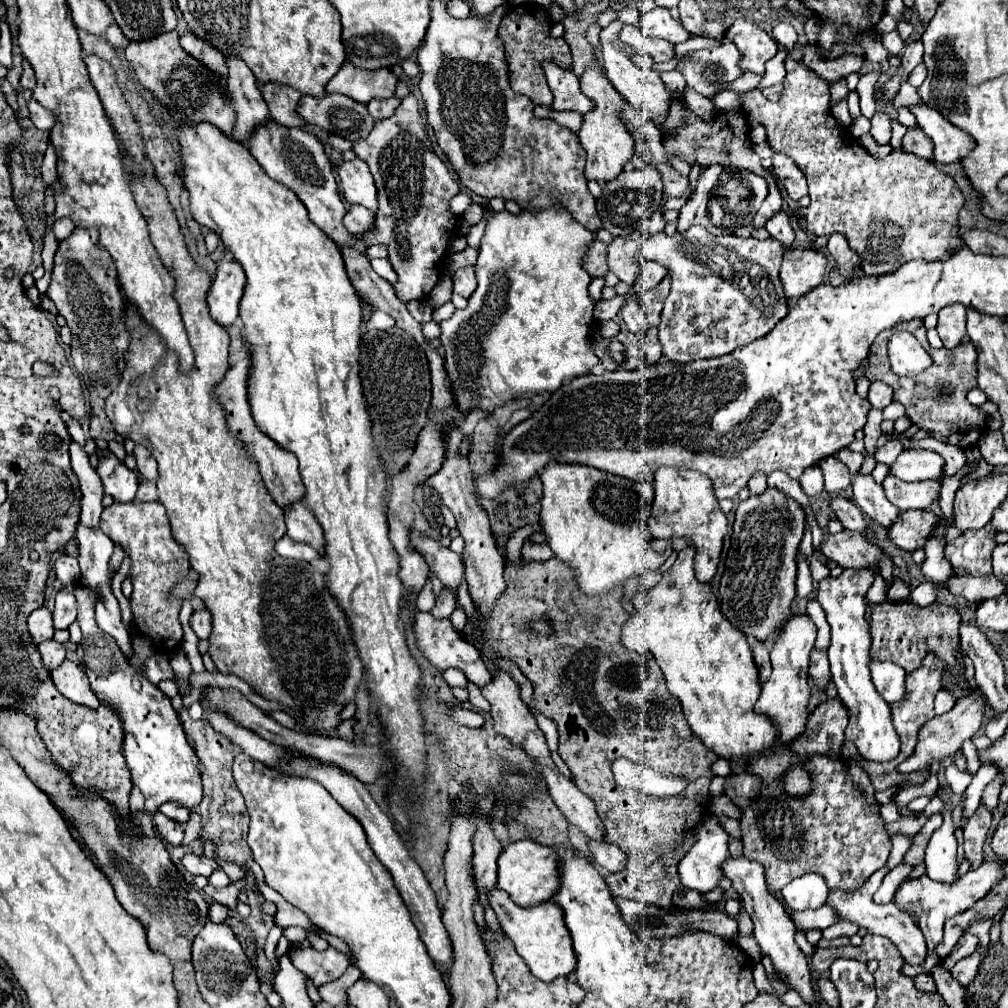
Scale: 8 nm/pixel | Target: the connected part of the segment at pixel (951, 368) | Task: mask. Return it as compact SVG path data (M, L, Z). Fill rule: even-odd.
M910 320L892 330L880 332L880 336L876 336L876 340L872 342L872 348L868 354L868 370L866 370L866 376L870 378L870 382L882 380L882 382L890 384L894 388L894 400L906 408L906 416L910 418L910 422L916 424L920 430L926 430L930 434L930 438L936 438L940 442L948 442L950 440L948 436L952 436L952 434L964 434L964 436L978 438L986 430L986 414L978 406L968 404L968 400L966 400L966 394L968 394L968 390L972 390L976 386L976 376L978 376L974 344L962 344L954 350L946 350L946 348L936 350L926 340L926 328L924 328L922 320ZM892 330L912 332L920 340L920 344L928 350L928 354L932 356L932 366L914 378L894 376L890 372L888 354L886 354L886 340L892 334Z

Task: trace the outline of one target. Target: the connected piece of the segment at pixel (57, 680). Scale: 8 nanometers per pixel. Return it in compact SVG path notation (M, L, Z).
M64 660L56 670L52 670L50 676L52 676L52 682L56 684L58 692L62 696L66 696L68 700L88 706L92 710L96 710L100 706L98 698L90 690L90 682L88 682L88 676L82 666L74 664L70 660Z

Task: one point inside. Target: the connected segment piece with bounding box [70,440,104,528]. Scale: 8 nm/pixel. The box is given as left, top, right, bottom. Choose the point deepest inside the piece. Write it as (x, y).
(91, 501)

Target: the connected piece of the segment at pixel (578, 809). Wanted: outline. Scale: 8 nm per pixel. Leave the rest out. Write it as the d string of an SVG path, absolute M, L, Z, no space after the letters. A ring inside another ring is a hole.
M542 768L542 774L548 782L548 794L552 796L554 804L564 814L564 818L570 824L578 826L578 830L588 840L602 842L604 840L604 826L598 820L598 814L596 814L592 800L584 792L580 792L574 786L574 782L570 782L562 774L558 774L550 768Z

